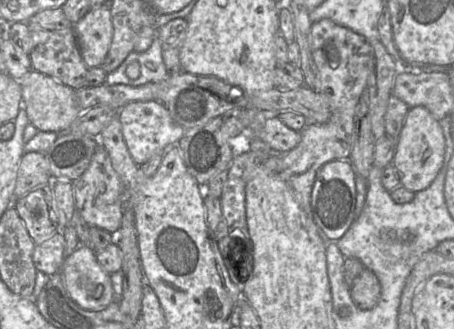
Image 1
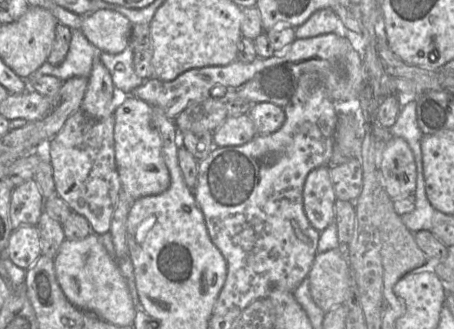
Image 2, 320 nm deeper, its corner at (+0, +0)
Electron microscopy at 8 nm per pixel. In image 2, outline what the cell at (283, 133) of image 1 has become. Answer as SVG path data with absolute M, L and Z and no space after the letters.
M247 112L238 116L227 116L212 136L215 146L235 146L245 144L256 135L254 123Z

